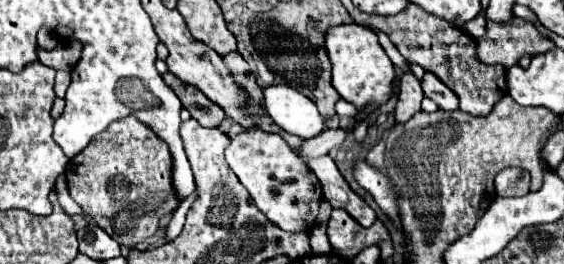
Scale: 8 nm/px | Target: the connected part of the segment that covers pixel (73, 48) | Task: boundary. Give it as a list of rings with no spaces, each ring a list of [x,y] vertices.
[[[64,41],[52,51],[44,51],[38,47],[38,59],[42,65],[52,69],[64,69],[64,71],[70,71],[76,65],[76,61],[80,59],[80,53],[82,53],[80,41]]]

